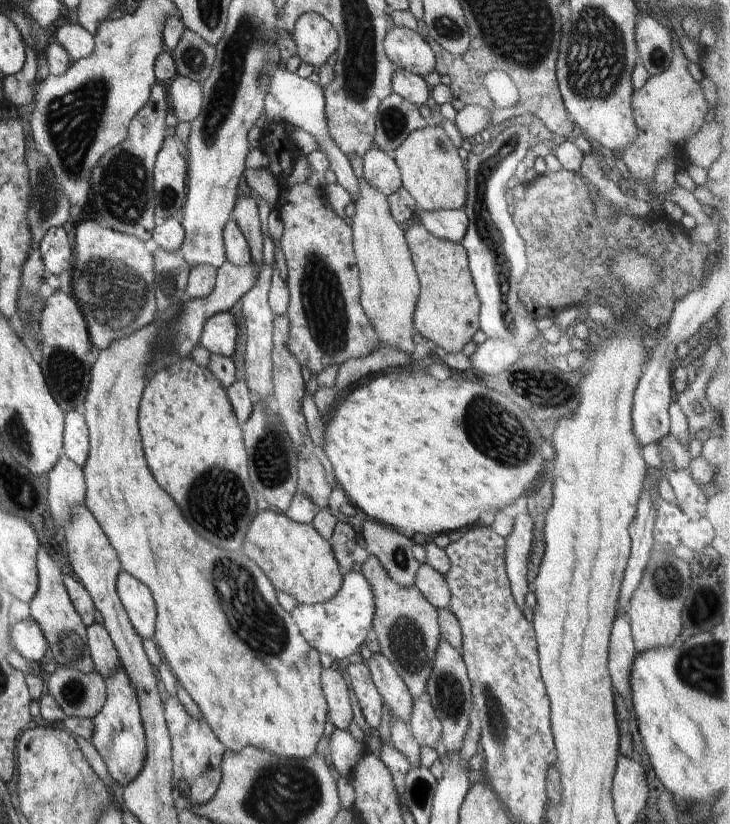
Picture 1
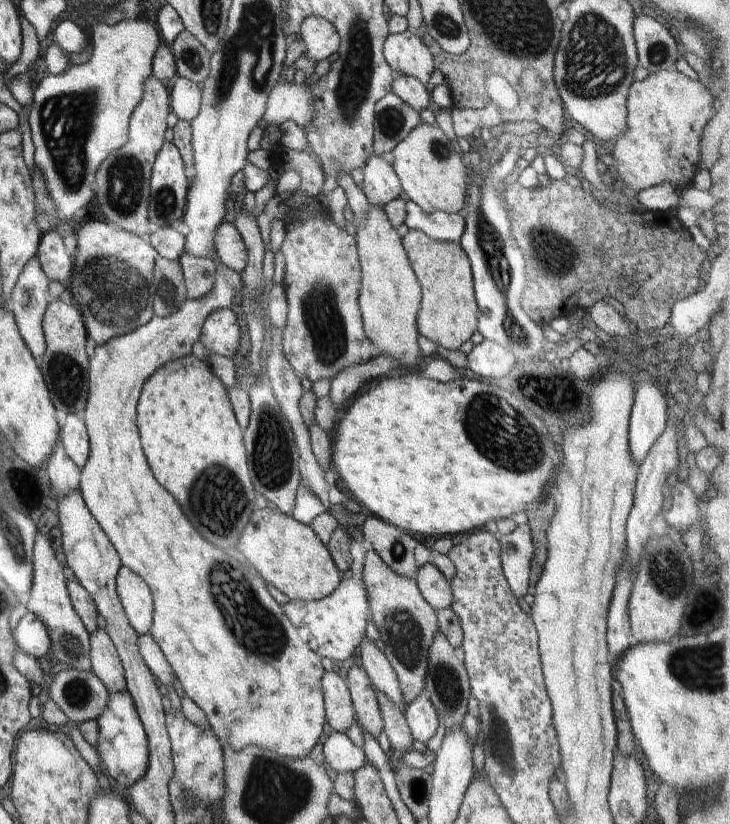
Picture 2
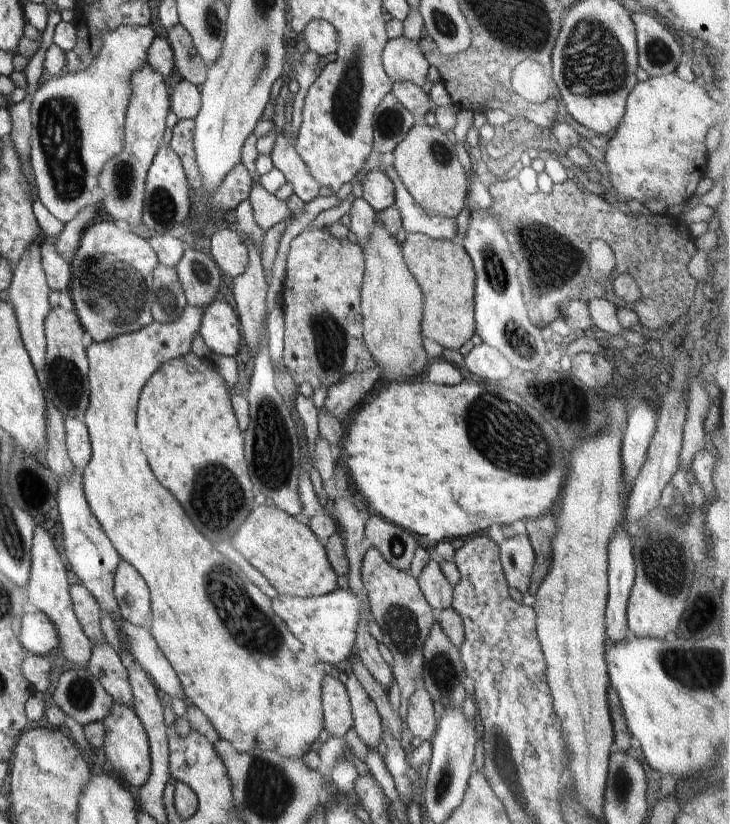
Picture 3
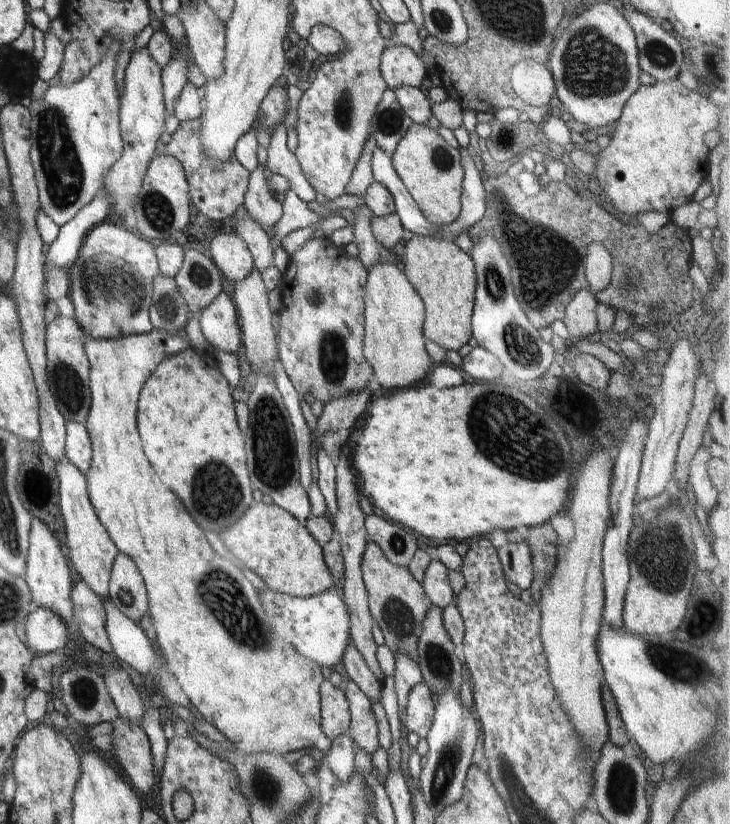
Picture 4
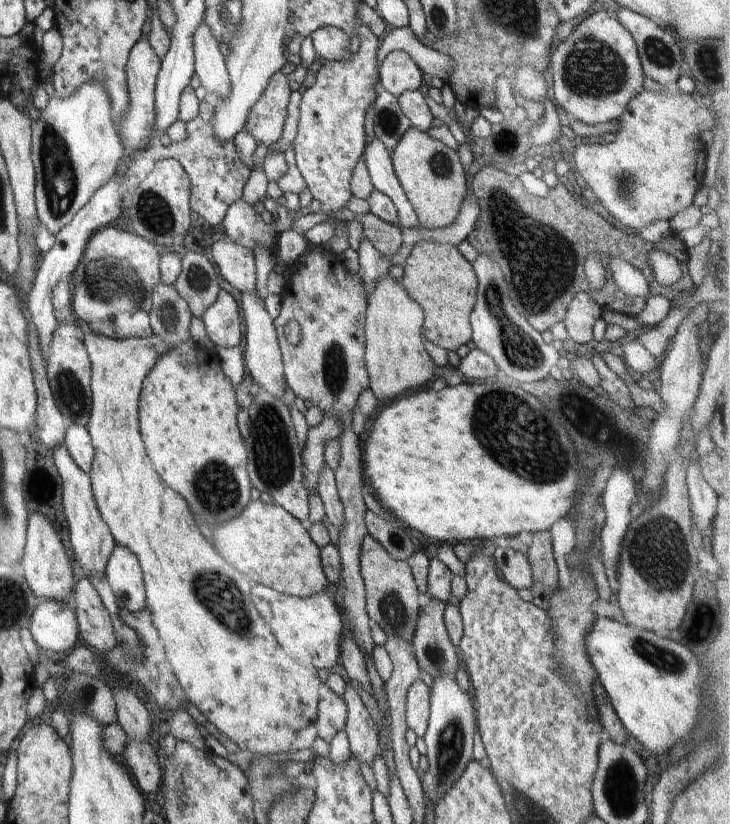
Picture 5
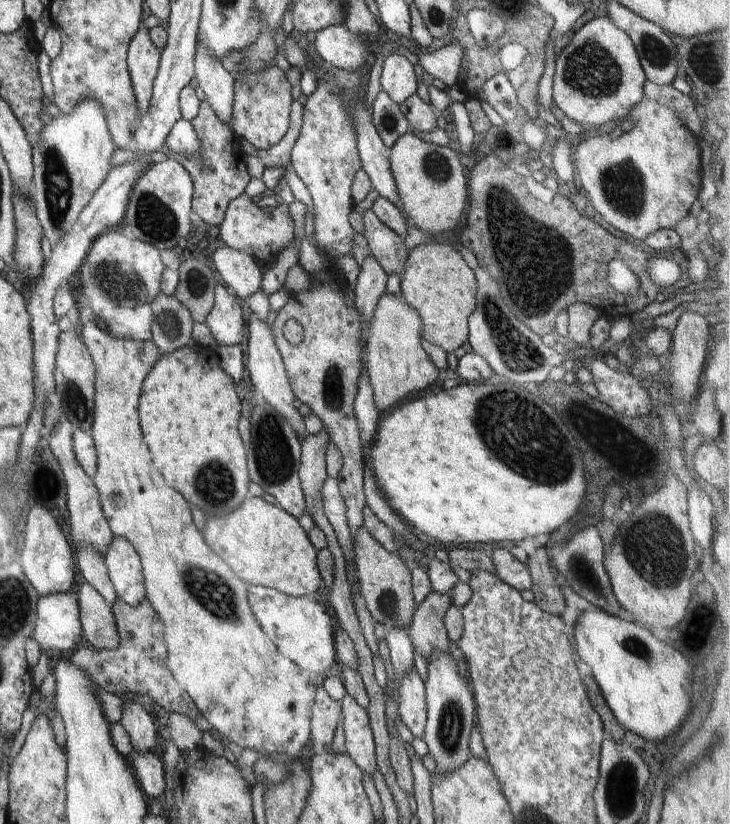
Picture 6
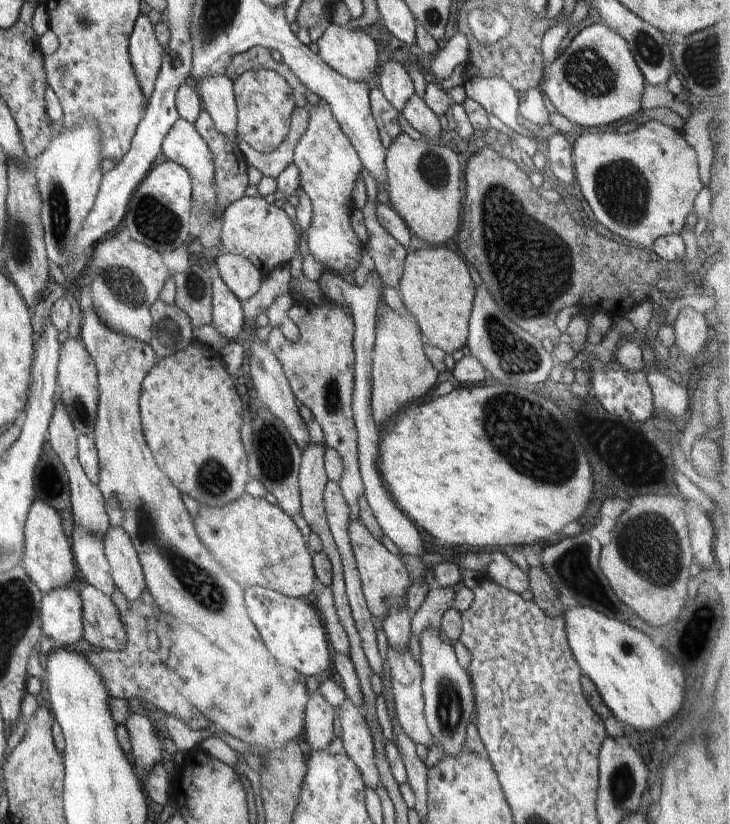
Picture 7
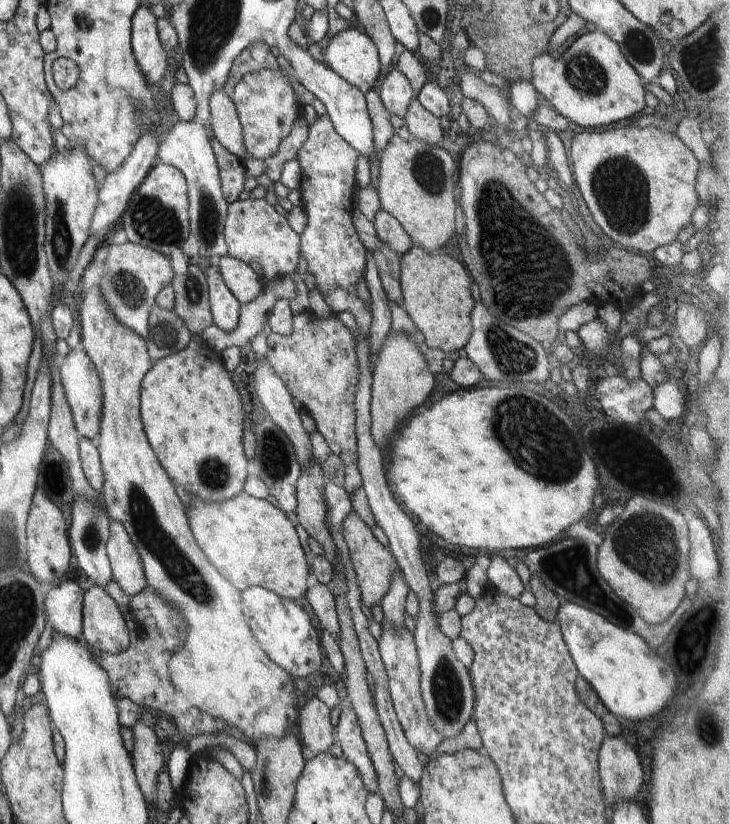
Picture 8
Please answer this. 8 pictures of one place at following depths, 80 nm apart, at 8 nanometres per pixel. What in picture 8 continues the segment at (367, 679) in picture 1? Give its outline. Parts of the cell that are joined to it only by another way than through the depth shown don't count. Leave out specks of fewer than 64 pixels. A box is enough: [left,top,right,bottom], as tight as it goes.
[336,706,379,794]

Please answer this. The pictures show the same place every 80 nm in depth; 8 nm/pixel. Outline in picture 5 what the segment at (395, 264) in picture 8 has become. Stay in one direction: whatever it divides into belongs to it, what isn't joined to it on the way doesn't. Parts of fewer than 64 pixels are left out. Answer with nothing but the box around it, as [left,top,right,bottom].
[356,213,404,259]

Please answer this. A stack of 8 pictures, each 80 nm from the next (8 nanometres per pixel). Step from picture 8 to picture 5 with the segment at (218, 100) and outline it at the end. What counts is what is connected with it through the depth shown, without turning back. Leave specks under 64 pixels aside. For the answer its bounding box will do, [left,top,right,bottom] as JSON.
[193,21,231,99]

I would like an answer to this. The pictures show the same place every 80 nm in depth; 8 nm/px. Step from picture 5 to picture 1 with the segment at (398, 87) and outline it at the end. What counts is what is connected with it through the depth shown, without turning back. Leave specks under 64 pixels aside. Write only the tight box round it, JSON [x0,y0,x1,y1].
[383,26,435,78]

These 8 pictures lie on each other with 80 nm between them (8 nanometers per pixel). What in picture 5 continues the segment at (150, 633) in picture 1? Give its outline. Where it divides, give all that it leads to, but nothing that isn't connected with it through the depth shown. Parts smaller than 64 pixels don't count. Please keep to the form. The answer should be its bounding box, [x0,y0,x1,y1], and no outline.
[104,546,147,612]

